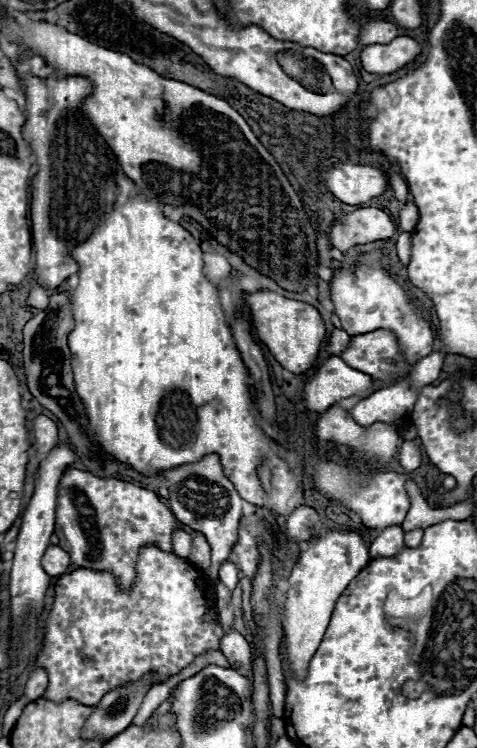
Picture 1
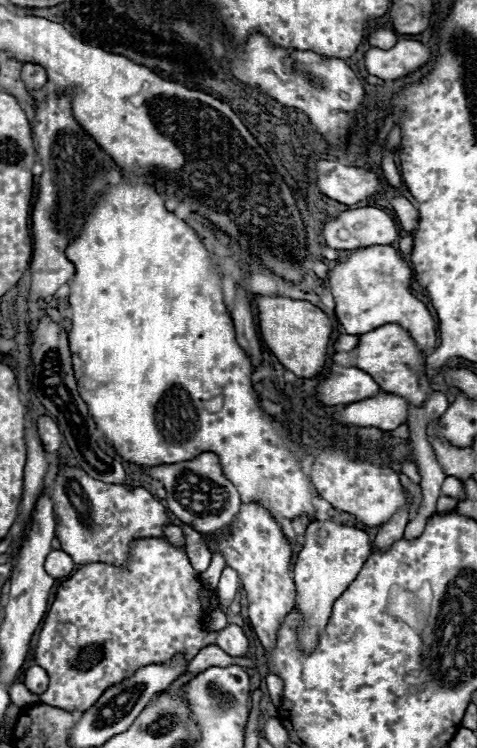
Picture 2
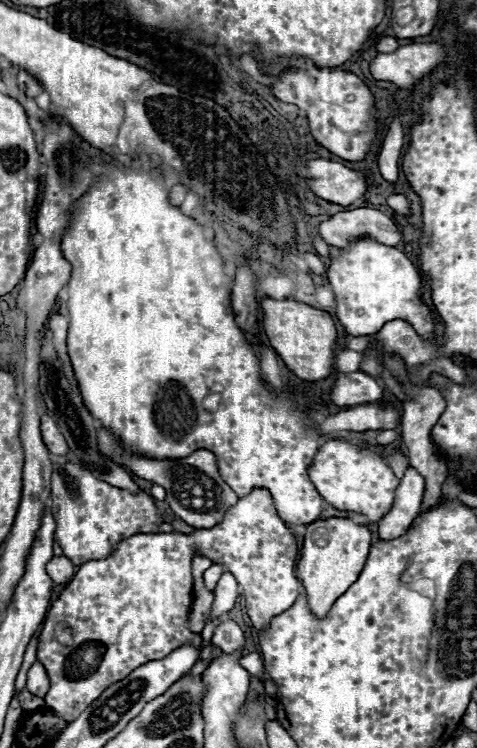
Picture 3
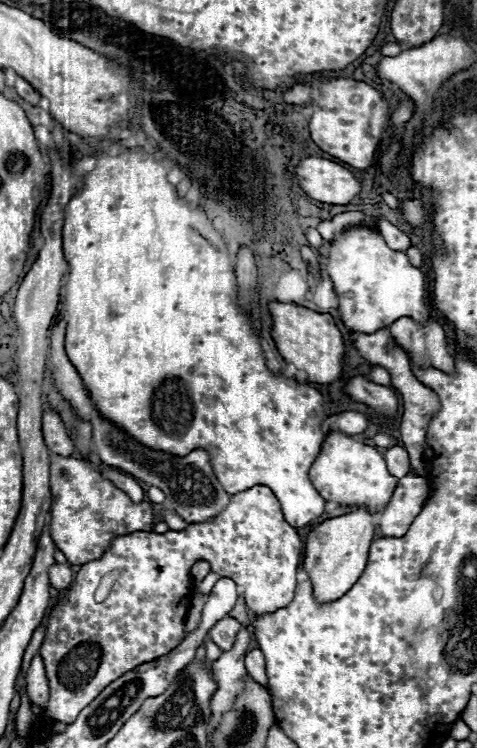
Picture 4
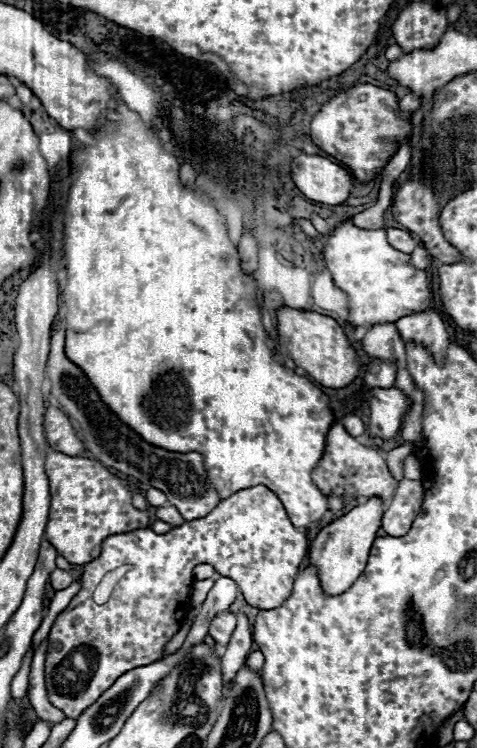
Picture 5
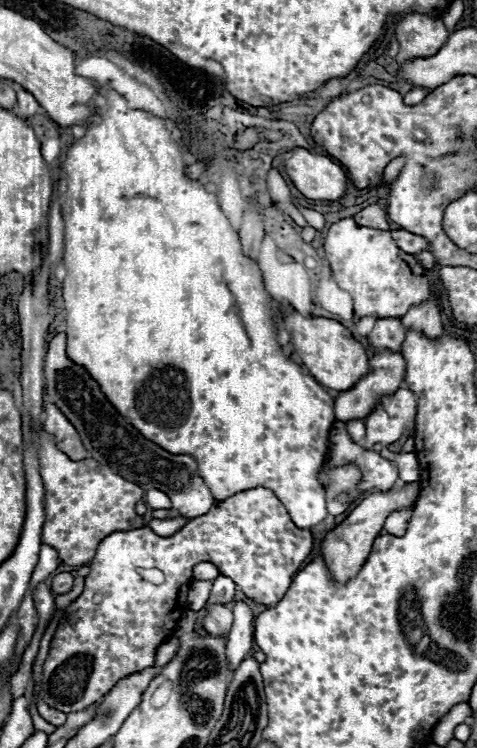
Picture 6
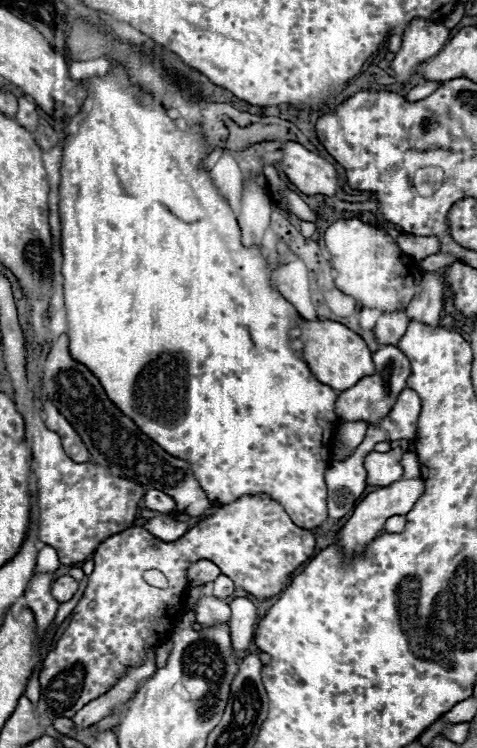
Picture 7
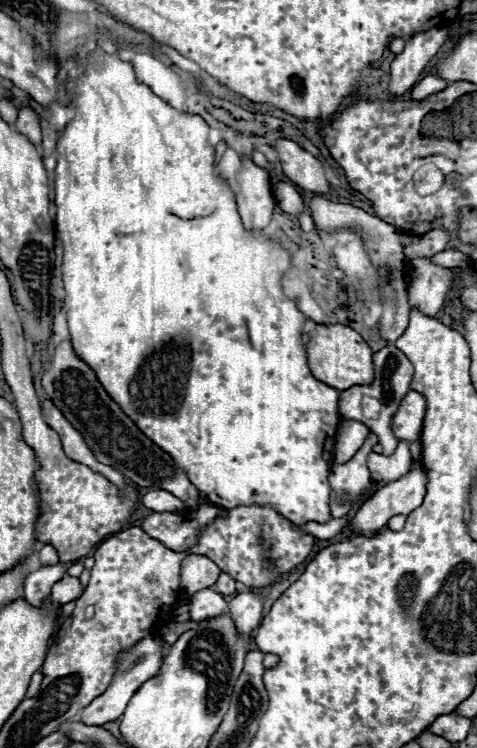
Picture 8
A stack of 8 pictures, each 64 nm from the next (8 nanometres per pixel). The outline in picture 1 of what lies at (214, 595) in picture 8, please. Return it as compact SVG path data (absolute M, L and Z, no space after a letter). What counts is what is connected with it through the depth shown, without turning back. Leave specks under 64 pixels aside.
M236 630L226 632L220 640L220 650L230 660L232 668L236 668L238 672L244 672L248 676L250 662L252 662L250 660L250 644L246 642L246 638L240 632L236 632Z

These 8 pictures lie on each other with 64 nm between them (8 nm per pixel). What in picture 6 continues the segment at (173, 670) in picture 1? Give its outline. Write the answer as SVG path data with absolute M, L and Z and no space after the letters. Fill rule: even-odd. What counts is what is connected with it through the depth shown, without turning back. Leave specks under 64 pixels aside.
M252 488L246 492L238 492L236 496L218 502L210 508L208 514L192 518L180 532L176 532L170 538L156 536L148 526L138 530L124 530L114 532L106 536L96 556L90 562L90 574L86 576L84 592L76 598L76 602L70 604L64 618L58 624L58 630L54 634L54 640L50 644L48 658L44 662L42 672L42 700L64 714L72 714L78 710L88 708L88 704L94 704L102 700L122 678L154 666L154 654L162 642L166 642L178 620L188 610L188 596L193 578L192 570L198 562L212 562L220 568L220 572L236 582L242 592L252 598L258 604L278 604L284 592L290 588L292 578L300 564L308 558L312 552L314 540L310 530L300 530L288 516L286 508L280 504L280 500L266 488ZM146 568L158 568L164 572L166 582L160 586L154 586L146 582L140 576L140 570ZM100 594L102 602L94 604L93 597Z

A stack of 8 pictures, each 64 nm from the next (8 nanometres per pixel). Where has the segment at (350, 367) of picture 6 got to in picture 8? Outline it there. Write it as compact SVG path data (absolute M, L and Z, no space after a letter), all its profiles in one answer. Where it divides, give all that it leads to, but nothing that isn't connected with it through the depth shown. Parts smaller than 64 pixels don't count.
M318 324L314 332L310 334L306 348L308 348L308 368L320 382L338 390L360 386L360 384L372 384L372 376L374 376L372 354L374 352L356 330L342 324L330 324L330 326Z

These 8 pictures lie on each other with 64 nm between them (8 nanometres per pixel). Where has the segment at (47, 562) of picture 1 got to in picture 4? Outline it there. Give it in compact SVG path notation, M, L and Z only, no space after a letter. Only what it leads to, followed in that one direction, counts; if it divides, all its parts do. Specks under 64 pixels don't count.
M54 564L50 568L50 584L58 590L68 588L72 582L72 570L68 568L68 564Z

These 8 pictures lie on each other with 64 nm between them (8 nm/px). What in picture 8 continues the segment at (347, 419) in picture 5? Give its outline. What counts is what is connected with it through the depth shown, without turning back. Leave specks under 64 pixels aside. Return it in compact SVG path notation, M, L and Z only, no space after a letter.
M342 420L338 434L336 434L336 444L332 452L332 462L334 464L346 464L352 460L352 456L362 448L366 442L370 430L356 420Z

